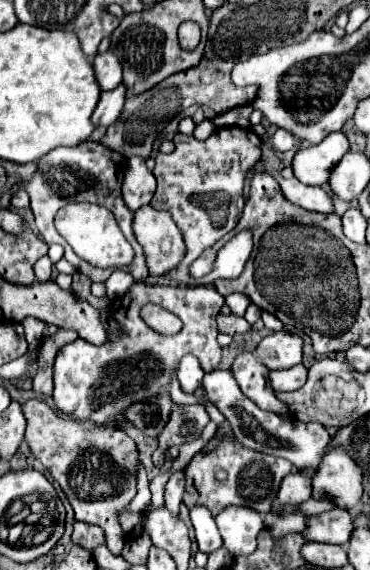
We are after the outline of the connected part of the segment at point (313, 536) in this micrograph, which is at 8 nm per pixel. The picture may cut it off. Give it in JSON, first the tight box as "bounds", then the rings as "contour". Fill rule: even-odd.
{"bounds":[301,509,353,547],"contour":[[[331,509],[319,515],[307,517],[307,527],[301,531],[305,541],[319,543],[335,543],[345,547],[349,543],[349,535],[353,531],[353,517],[349,511]]]}

